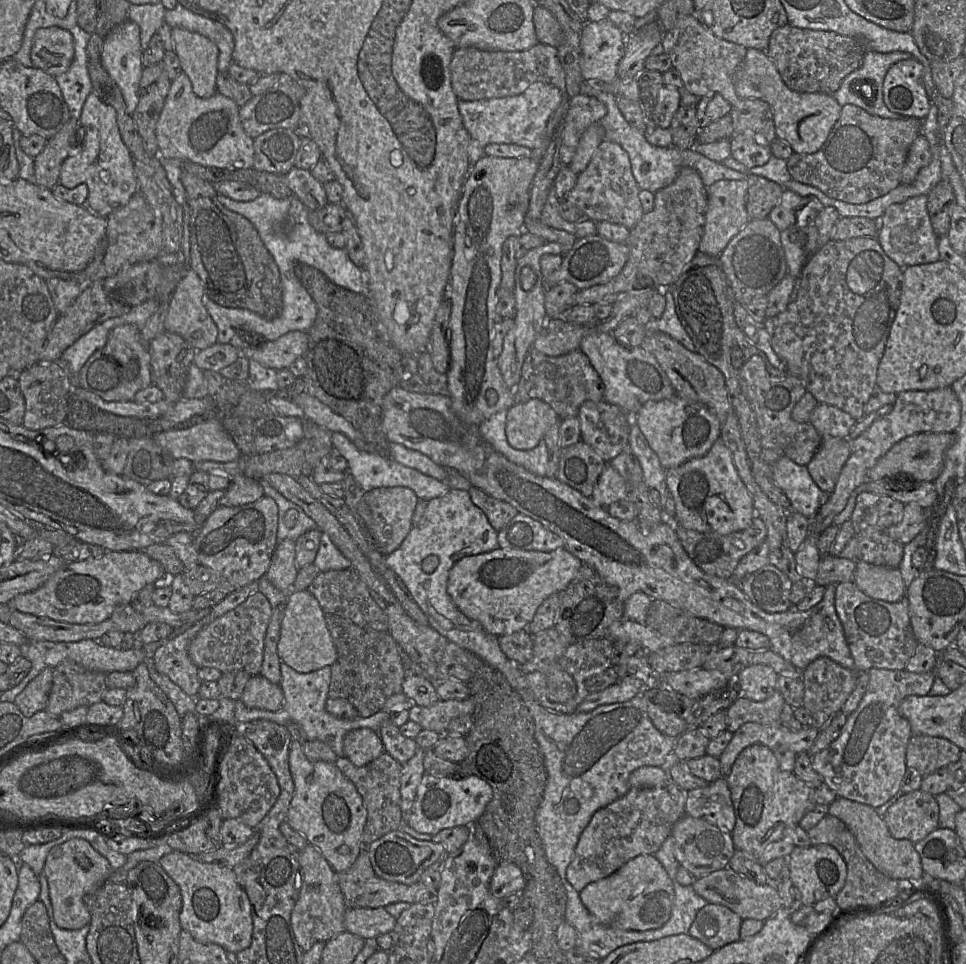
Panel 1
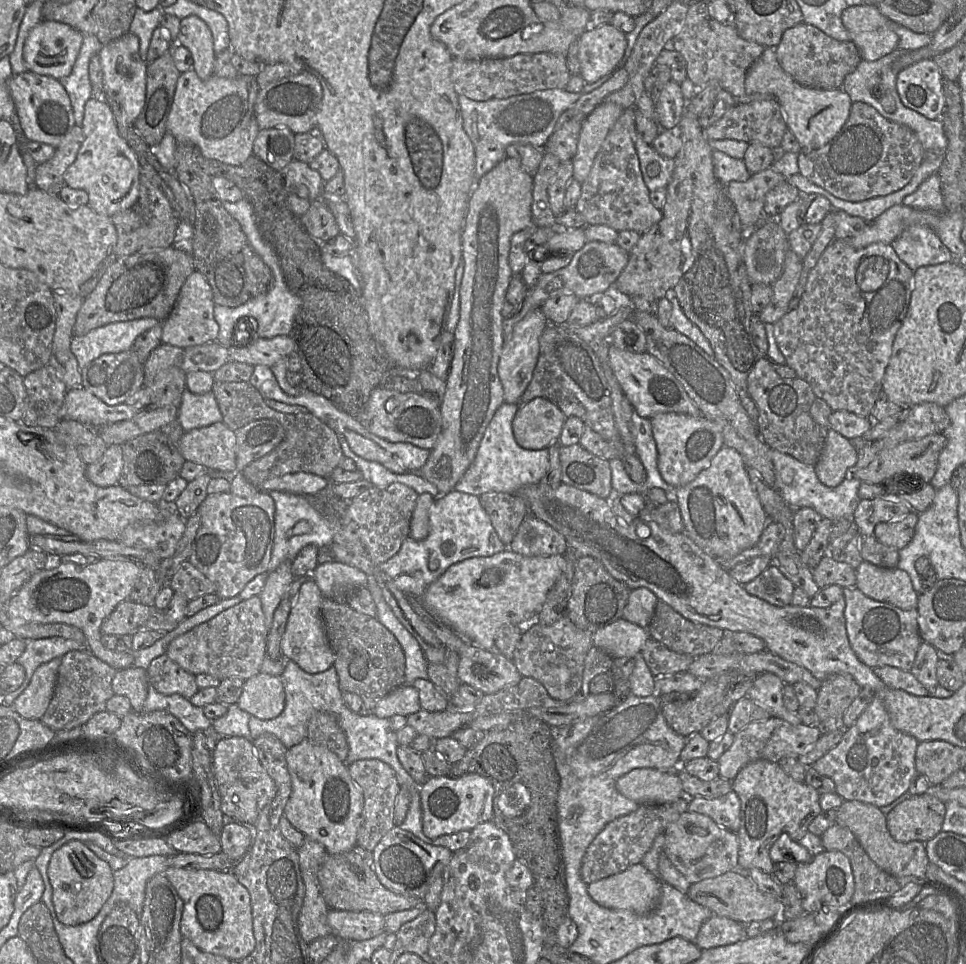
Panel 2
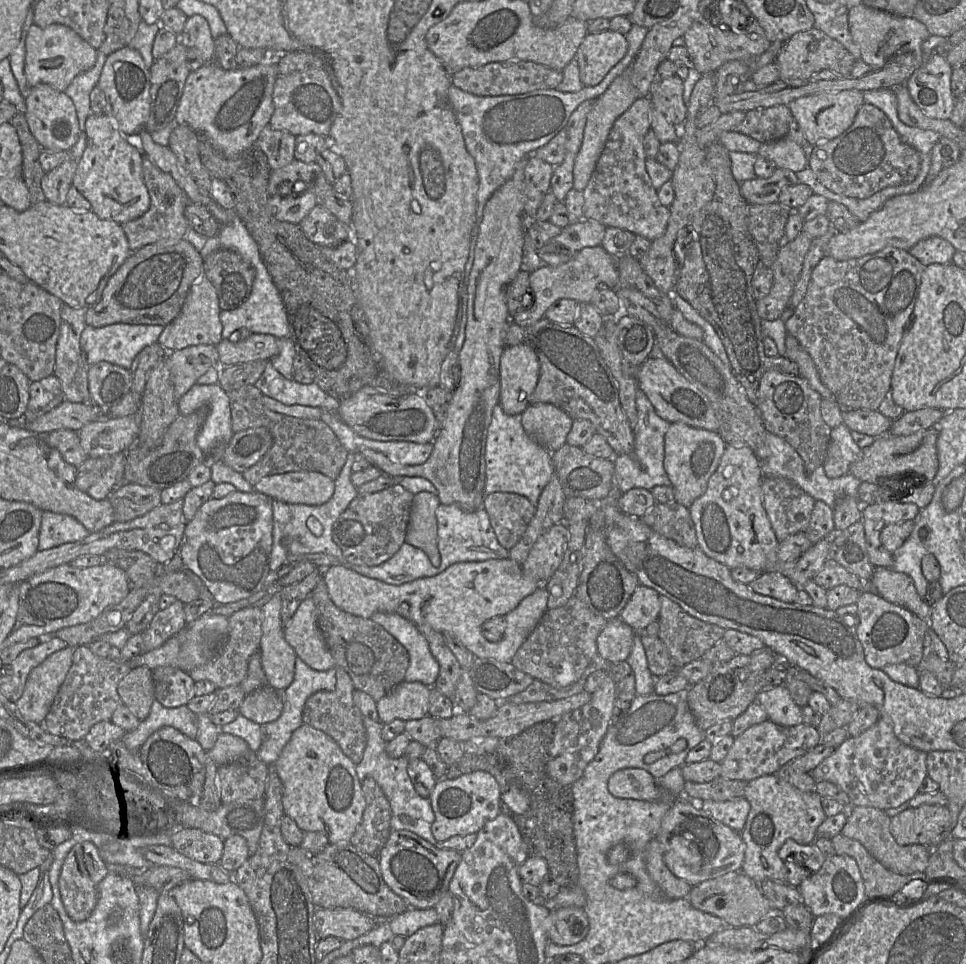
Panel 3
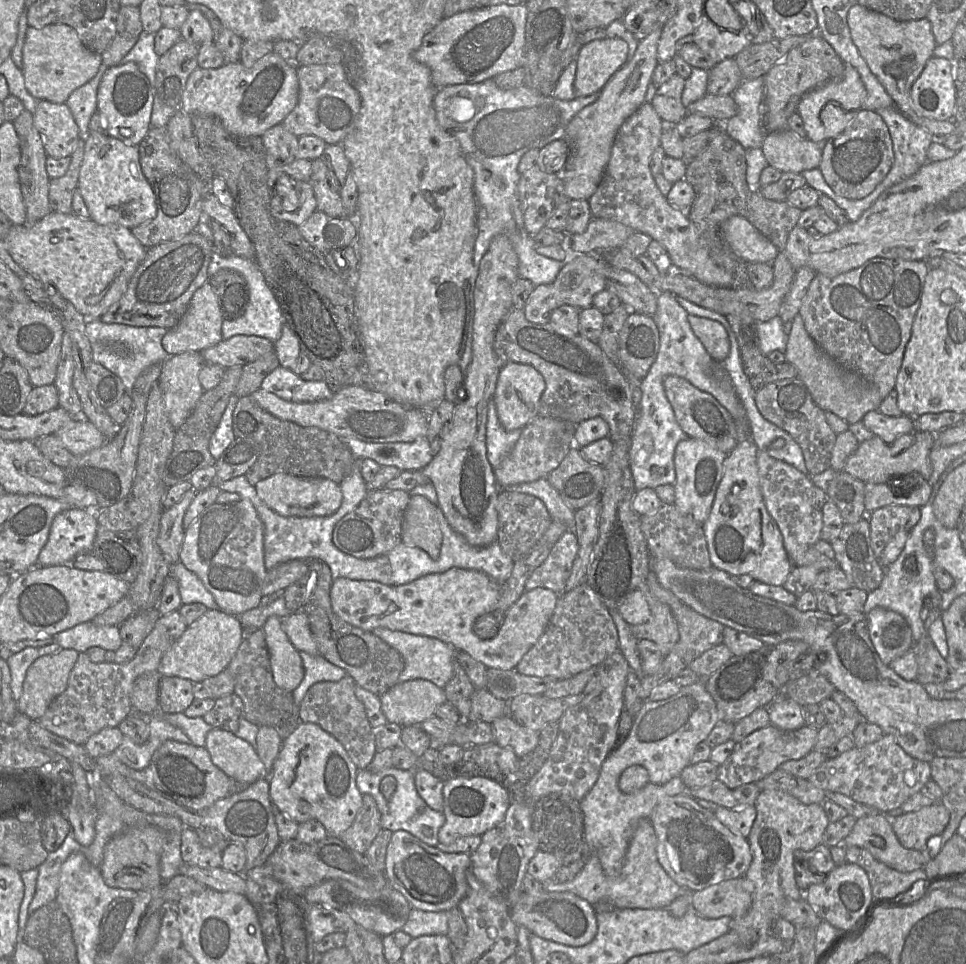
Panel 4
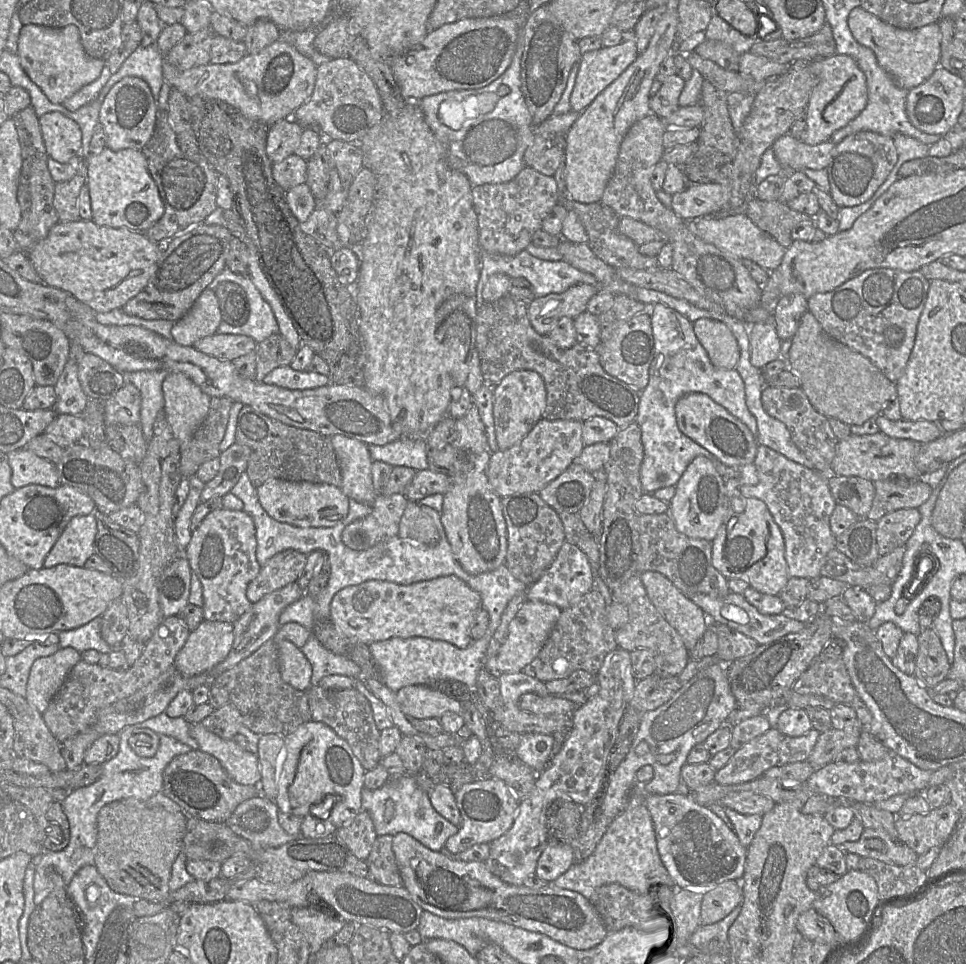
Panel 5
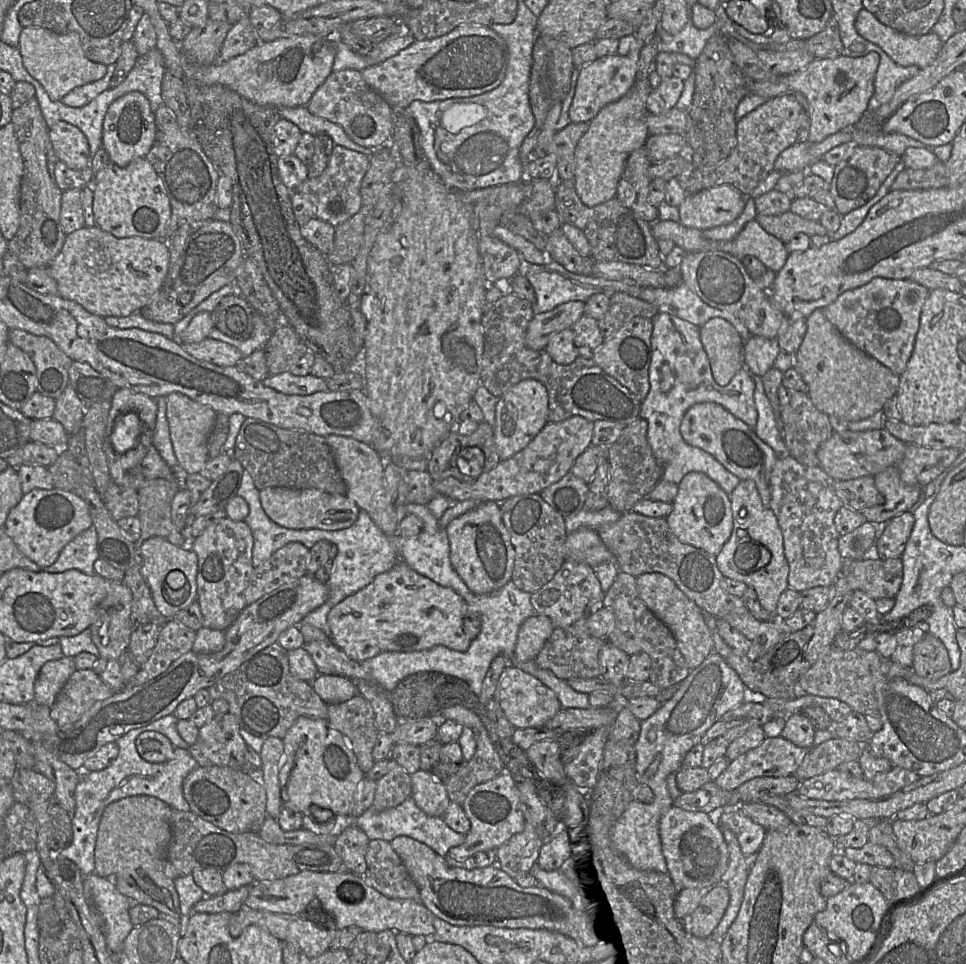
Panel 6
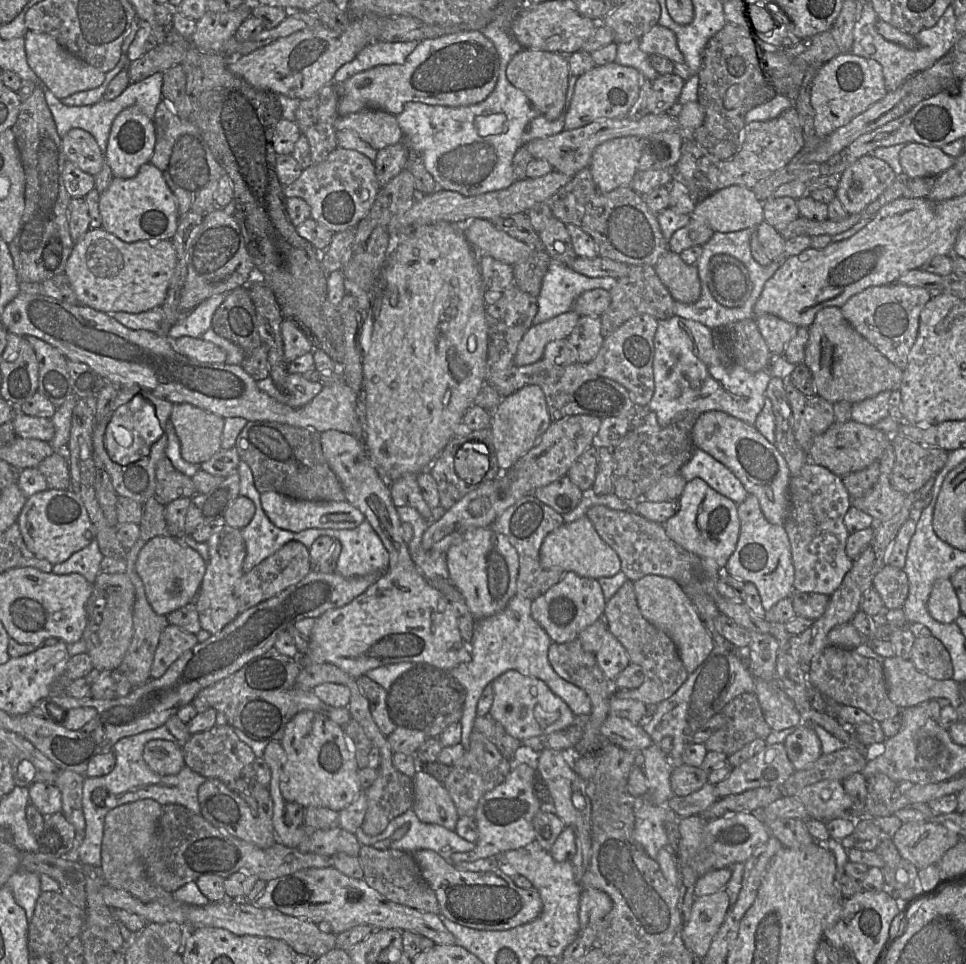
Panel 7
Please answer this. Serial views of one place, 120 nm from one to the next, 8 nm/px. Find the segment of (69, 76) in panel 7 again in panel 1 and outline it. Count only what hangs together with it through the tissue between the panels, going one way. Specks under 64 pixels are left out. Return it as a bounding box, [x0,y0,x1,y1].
[30,27,74,77]

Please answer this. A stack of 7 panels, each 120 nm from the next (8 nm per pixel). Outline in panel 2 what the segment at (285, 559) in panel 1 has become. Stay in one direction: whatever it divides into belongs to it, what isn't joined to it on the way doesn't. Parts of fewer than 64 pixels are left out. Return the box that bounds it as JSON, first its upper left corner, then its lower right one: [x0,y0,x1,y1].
[259,561,294,629]

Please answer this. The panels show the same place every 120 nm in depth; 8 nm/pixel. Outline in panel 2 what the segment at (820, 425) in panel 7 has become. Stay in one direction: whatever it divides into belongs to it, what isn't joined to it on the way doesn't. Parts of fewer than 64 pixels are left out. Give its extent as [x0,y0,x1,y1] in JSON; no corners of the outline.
[747,358,828,465]

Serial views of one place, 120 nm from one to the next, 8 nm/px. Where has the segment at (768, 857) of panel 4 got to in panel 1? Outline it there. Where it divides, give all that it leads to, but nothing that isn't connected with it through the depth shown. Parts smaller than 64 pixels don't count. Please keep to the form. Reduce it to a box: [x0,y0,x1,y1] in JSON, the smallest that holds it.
[725,744,817,860]

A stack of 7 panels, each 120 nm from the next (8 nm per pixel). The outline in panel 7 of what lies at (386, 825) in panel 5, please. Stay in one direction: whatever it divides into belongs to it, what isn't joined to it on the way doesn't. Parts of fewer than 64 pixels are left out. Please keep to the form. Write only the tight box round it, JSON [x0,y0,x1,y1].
[354,808,475,861]

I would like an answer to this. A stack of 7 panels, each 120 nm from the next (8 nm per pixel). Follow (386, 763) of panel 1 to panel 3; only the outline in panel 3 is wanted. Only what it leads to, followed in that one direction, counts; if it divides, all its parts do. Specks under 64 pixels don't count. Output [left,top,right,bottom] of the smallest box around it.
[349,778,392,855]

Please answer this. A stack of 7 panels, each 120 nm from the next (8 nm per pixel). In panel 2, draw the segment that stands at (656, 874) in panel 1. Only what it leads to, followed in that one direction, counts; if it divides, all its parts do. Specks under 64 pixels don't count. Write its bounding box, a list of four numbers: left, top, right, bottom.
[587,863,661,915]

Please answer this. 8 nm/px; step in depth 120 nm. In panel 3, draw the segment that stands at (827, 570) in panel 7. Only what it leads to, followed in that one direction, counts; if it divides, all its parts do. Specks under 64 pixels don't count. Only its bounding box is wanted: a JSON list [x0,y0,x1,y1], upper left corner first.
[762,477,816,542]

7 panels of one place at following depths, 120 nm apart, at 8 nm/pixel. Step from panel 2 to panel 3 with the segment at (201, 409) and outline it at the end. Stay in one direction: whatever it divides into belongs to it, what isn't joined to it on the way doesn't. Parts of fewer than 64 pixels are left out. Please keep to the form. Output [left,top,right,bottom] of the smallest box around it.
[178,384,234,456]

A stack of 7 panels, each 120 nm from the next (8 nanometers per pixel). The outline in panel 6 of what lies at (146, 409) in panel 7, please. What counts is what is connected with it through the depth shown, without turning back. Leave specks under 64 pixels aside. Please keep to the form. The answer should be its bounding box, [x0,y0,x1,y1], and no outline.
[111,412,143,453]

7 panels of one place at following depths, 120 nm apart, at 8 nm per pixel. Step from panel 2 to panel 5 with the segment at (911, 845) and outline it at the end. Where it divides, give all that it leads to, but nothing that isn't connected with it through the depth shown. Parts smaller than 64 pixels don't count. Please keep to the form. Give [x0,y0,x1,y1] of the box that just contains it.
[837,829,918,867]

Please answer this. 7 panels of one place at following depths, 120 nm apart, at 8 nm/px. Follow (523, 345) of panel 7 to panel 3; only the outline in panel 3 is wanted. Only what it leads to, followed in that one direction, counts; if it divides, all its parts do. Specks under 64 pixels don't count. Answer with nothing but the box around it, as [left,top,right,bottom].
[510,246,620,326]

